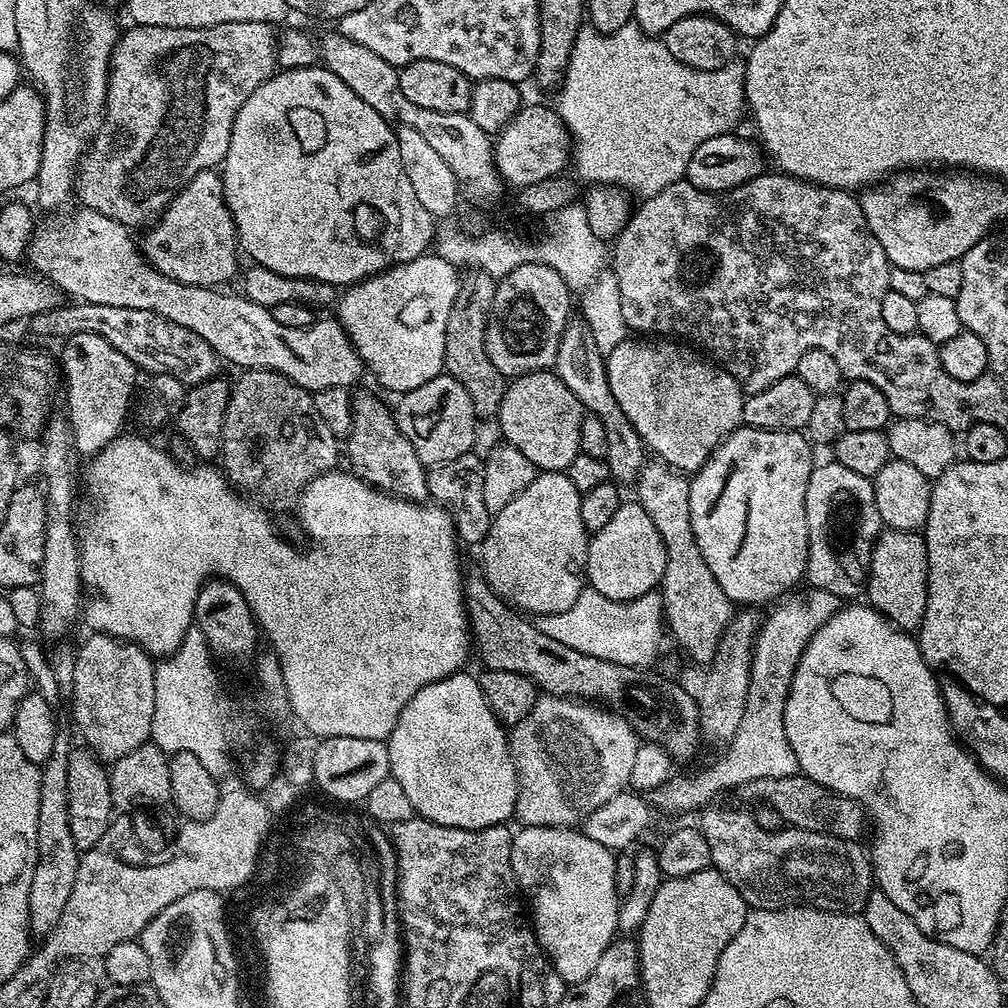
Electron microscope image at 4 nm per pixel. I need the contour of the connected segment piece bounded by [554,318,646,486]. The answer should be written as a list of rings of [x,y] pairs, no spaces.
[[[569,319],[565,326],[564,333],[560,335],[554,370],[567,389],[578,398],[581,407],[601,418],[606,431],[605,462],[609,466],[611,479],[622,486],[633,485],[646,463],[646,446],[610,390],[605,357],[597,350],[583,319]]]

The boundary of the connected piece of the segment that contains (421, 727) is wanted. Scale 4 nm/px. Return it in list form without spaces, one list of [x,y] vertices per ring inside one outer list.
[[[453,674],[444,677],[443,680],[435,680],[433,684],[427,684],[402,710],[398,722],[394,726],[391,736],[386,743],[388,745],[388,766],[390,776],[402,784],[406,795],[412,803],[414,813],[417,817],[433,820],[435,824],[450,826],[451,828],[489,828],[495,824],[504,824],[513,819],[516,810],[516,764],[512,761],[510,751],[510,740],[506,735],[496,715],[490,710],[486,698],[480,689],[479,679],[475,675]]]

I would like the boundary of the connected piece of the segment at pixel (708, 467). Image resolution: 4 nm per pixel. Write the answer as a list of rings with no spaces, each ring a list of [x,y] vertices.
[[[747,426],[737,427],[736,431],[728,433],[720,445],[712,451],[707,462],[691,477],[690,522],[693,526],[694,538],[700,547],[702,558],[705,559],[710,573],[717,579],[729,599],[740,606],[760,606],[767,600],[775,601],[783,597],[793,586],[799,585],[805,579],[808,566],[808,523],[806,522],[806,486],[810,482],[810,474],[814,467],[812,461],[813,445],[803,431],[775,432]]]

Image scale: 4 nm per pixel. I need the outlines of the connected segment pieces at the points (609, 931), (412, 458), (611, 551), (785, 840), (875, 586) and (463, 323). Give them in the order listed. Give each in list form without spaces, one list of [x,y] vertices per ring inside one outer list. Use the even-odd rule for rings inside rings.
[[[521,827],[512,837],[512,873],[516,875],[516,883],[519,891],[532,903],[532,916],[530,912],[530,924],[536,933],[537,941],[544,953],[548,957],[552,968],[564,979],[565,985],[577,984],[580,980],[585,980],[598,966],[598,958],[607,950],[612,943],[614,935],[617,933],[616,915],[619,914],[618,897],[615,890],[615,864],[616,856],[612,849],[594,842],[583,831],[571,828],[525,828]]]
[[[356,392],[352,397],[352,428],[350,434],[346,437],[344,442],[344,450],[346,458],[350,460],[351,469],[355,475],[361,480],[367,481],[371,484],[374,480],[384,480],[386,478],[392,480],[392,470],[418,470],[418,465],[422,462],[411,445],[410,440],[402,434],[400,428],[397,426],[395,413],[376,396],[368,392]]]
[[[621,503],[619,510],[614,513],[614,518],[602,526],[602,530],[591,533],[588,542],[588,563],[586,565],[586,580],[598,594],[611,600],[636,600],[646,593],[659,589],[667,564],[666,546],[663,544],[661,534],[651,522],[651,518],[640,503]]]
[[[707,807],[700,815],[698,827],[710,846],[712,864],[718,872],[720,872],[732,886],[743,894],[744,899],[748,901],[749,909],[759,910],[761,912],[778,912],[785,908],[816,908],[819,912],[842,912],[845,914],[863,913],[868,896],[874,890],[874,877],[872,875],[872,865],[870,856],[867,851],[864,852],[861,846],[854,840],[843,840],[837,836],[827,836],[821,832],[811,832],[810,830],[802,830],[801,828],[793,828],[791,826],[781,827],[781,832],[767,832],[758,821],[752,816],[747,816],[744,812],[736,810],[724,810],[722,808]]]
[[[889,528],[881,531],[880,535],[876,538],[876,545],[872,547],[872,561],[868,567],[868,583],[866,585],[866,600],[871,607],[876,611],[882,613],[884,619],[888,620],[892,624],[895,624],[897,628],[904,629],[905,632],[912,634],[919,629],[921,622],[924,620],[926,614],[926,598],[928,597],[928,551],[926,550],[926,542],[923,535],[919,531],[907,532],[906,530],[898,530],[897,528]]]
[[[469,267],[469,272],[459,277],[454,306],[450,306],[450,318],[446,318],[444,331],[444,372],[453,376],[470,394],[470,402],[474,406],[477,417],[499,417],[506,378],[490,362],[490,354],[486,354],[486,326],[488,311],[494,298],[496,280],[488,276],[480,268]]]

